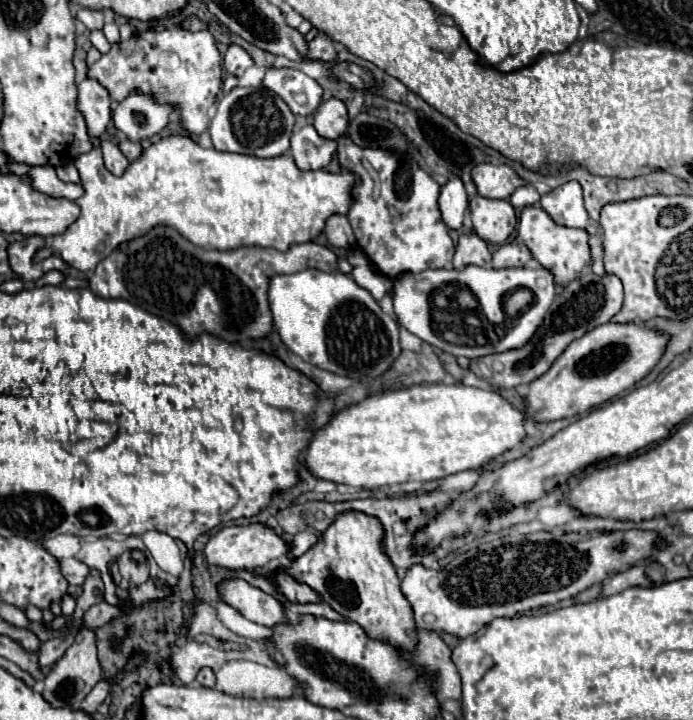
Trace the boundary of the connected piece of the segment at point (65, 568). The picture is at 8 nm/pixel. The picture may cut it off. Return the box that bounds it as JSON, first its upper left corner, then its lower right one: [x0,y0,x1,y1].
[60,559,90,585]

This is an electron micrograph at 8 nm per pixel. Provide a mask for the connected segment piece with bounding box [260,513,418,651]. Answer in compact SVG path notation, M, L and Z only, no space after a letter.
M342 513L326 529L324 537L302 557L272 565L260 575L272 581L278 571L284 571L294 581L314 589L322 601L338 611L346 621L358 623L370 639L386 641L396 649L414 651L418 635L412 605L408 605L408 599L400 593L400 579L380 547L380 539L382 527L374 517L364 513Z

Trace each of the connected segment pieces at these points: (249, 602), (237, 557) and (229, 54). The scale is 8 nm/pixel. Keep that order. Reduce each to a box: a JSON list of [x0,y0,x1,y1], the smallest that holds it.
[[220,579,288,627],[204,523,288,569],[224,45,254,77]]

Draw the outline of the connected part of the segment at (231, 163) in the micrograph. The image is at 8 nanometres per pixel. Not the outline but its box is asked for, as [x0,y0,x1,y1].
[34,135,360,273]

